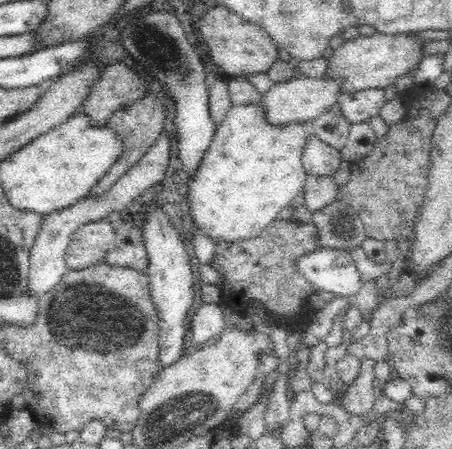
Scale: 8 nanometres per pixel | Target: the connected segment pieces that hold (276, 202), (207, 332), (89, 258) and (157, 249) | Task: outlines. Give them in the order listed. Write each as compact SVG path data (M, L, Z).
M258 102L232 105L224 122L216 128L212 144L196 176L190 179L188 200L193 216L192 228L210 233L212 238L224 237L228 242L256 236L276 219L276 214L290 206L303 190L307 180L303 163L304 150L315 136L310 121L272 124L268 121L266 105Z
M204 302L195 311L191 319L194 343L208 344L224 333L227 328L226 314L219 303Z
M108 219L90 222L76 230L65 256L68 270L82 270L105 261L114 235L114 225Z
M158 207L149 213L144 224L144 241L147 242L149 258L149 292L155 308L159 313L158 354L156 366L162 371L174 366L182 358L188 330L188 313L194 306L196 289L194 290L193 259L188 256L183 239L179 237L179 229L173 227L168 216Z

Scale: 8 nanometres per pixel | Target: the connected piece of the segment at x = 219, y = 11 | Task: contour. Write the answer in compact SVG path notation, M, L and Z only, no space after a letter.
M223 6L206 10L206 18L202 20L202 38L206 40L212 62L219 66L220 73L245 78L252 73L268 73L278 62L279 46L276 41L261 27L236 18Z

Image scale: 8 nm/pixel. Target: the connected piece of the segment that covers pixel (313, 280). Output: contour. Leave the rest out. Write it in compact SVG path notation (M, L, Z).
M314 247L297 254L293 262L296 273L314 290L354 296L361 287L358 271L348 251Z

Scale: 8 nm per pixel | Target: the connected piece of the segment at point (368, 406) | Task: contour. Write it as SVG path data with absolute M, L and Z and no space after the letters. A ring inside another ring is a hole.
M359 359L360 370L358 376L348 385L338 402L352 415L366 415L373 410L377 398L374 397L374 379L376 374L376 361L372 359Z

